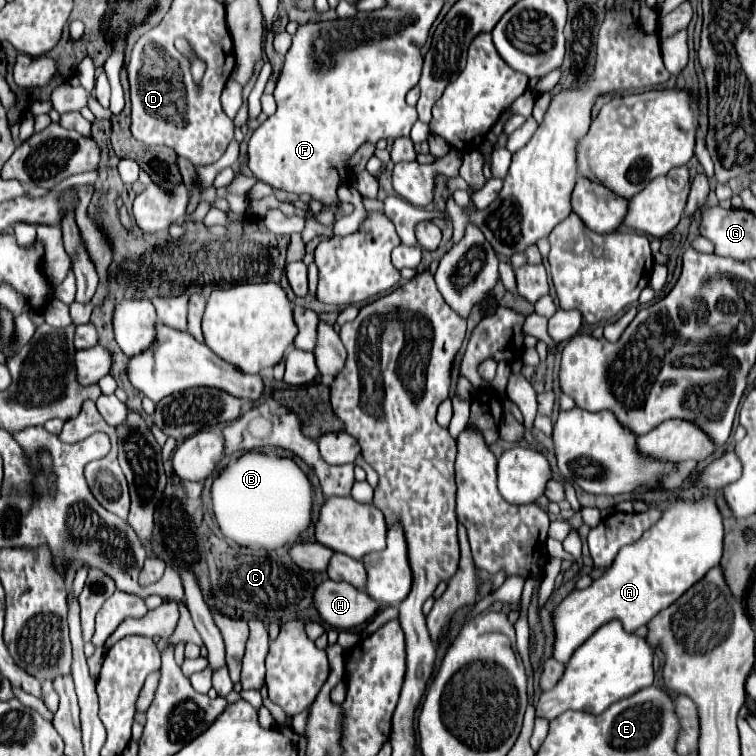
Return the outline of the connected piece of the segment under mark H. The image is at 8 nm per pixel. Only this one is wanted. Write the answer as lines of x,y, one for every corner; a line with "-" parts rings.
322,581
314,589
314,607
320,619
334,629
354,629
372,619
378,603
344,581

